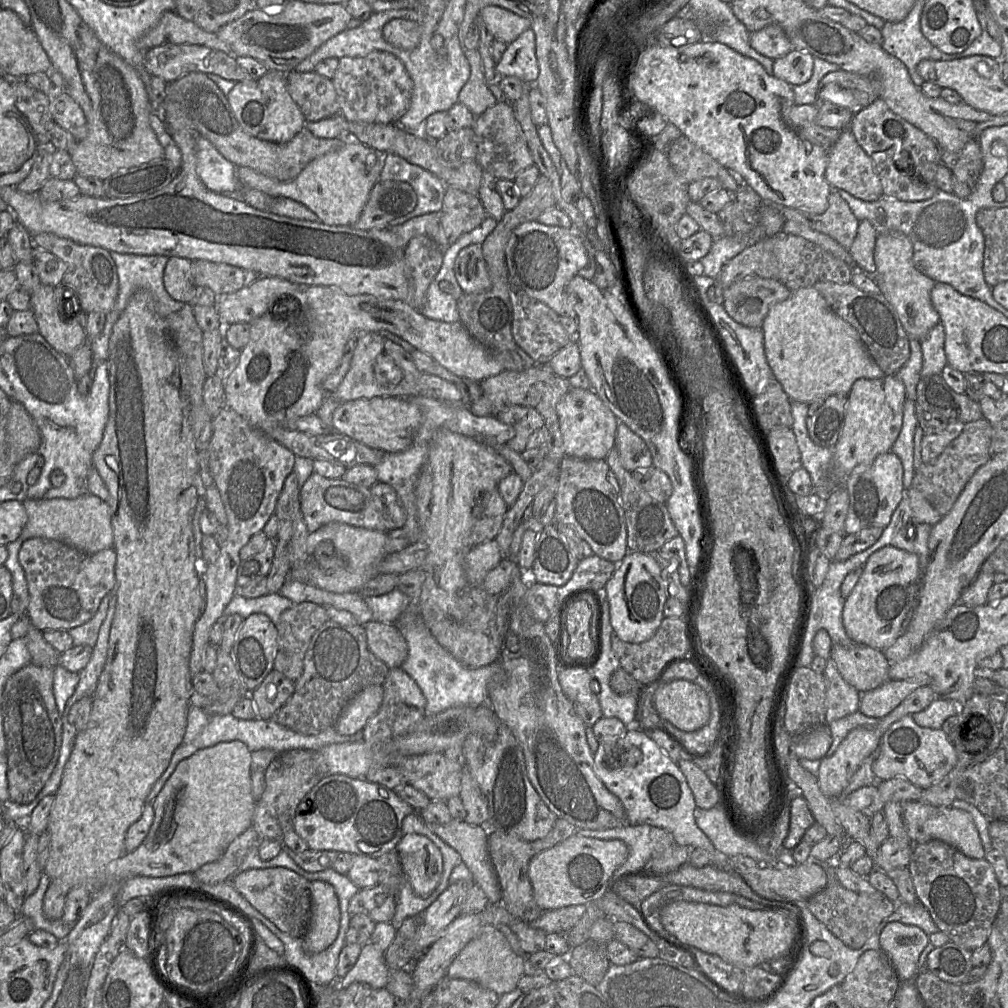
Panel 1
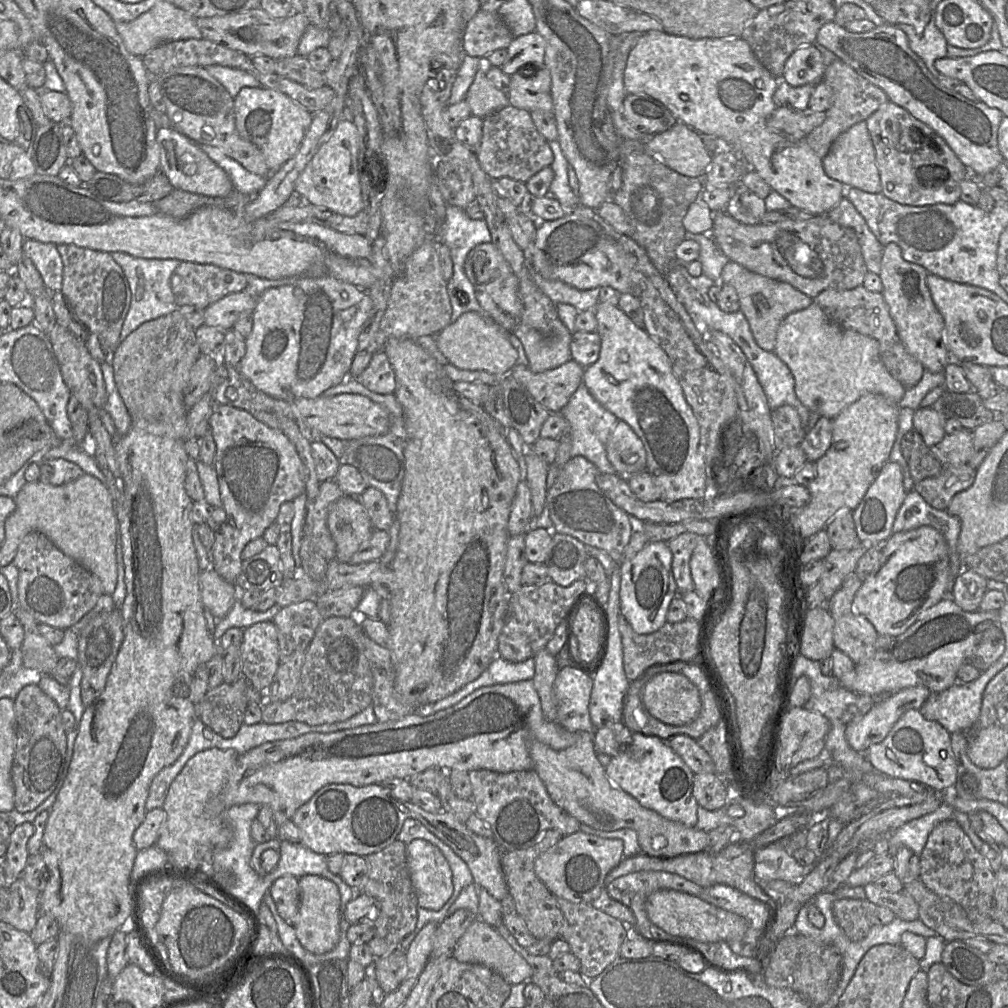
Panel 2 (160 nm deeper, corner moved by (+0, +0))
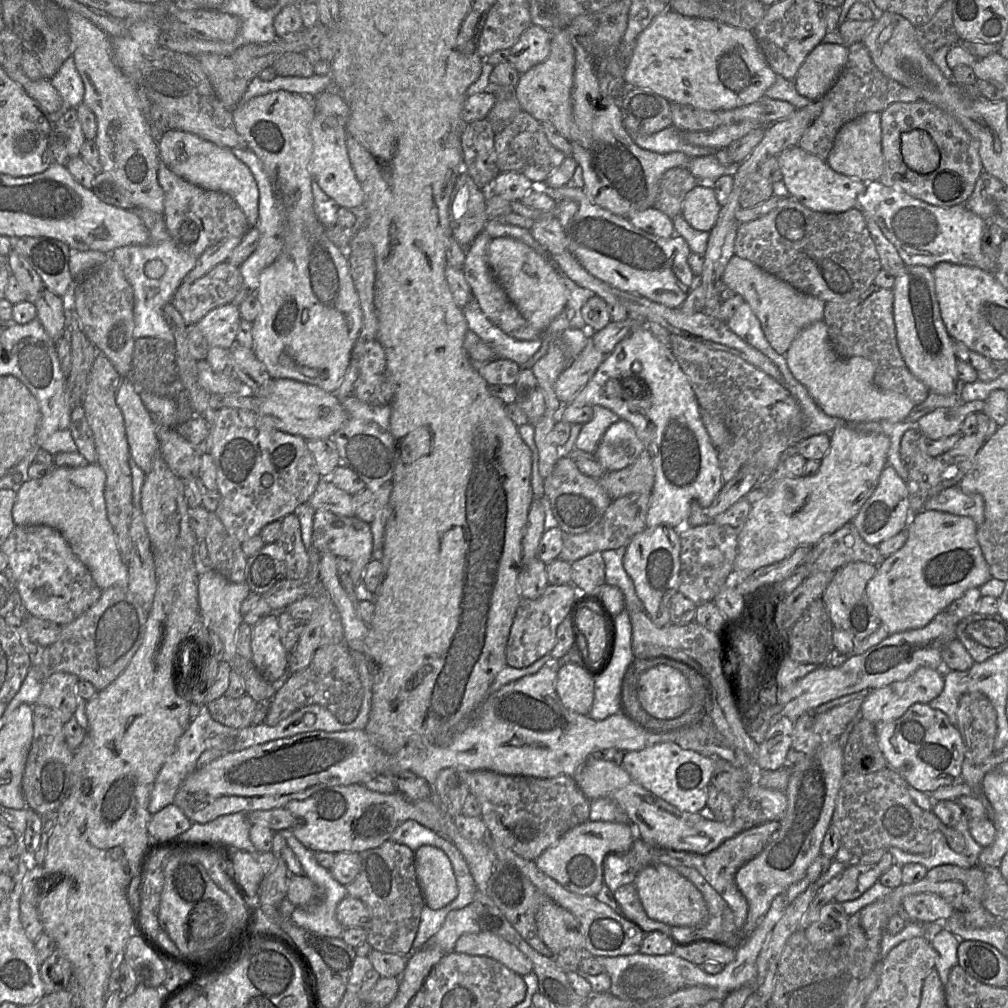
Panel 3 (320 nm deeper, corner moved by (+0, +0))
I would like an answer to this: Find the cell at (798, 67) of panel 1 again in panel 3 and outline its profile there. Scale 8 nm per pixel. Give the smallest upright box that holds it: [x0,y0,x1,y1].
[793,42,848,101]

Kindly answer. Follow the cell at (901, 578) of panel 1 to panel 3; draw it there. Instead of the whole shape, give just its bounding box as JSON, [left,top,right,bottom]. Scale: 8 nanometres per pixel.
[865,510,992,634]

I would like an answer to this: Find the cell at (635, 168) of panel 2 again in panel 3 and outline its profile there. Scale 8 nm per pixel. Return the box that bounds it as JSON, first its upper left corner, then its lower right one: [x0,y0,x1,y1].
[655,167,701,220]

